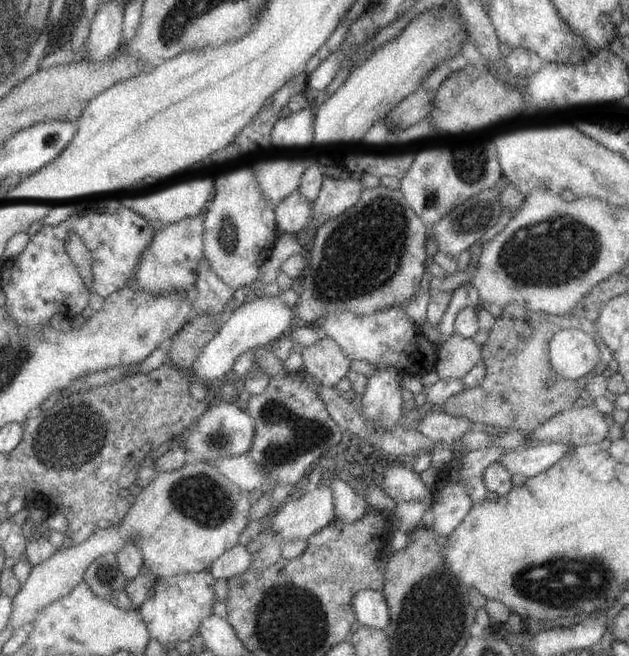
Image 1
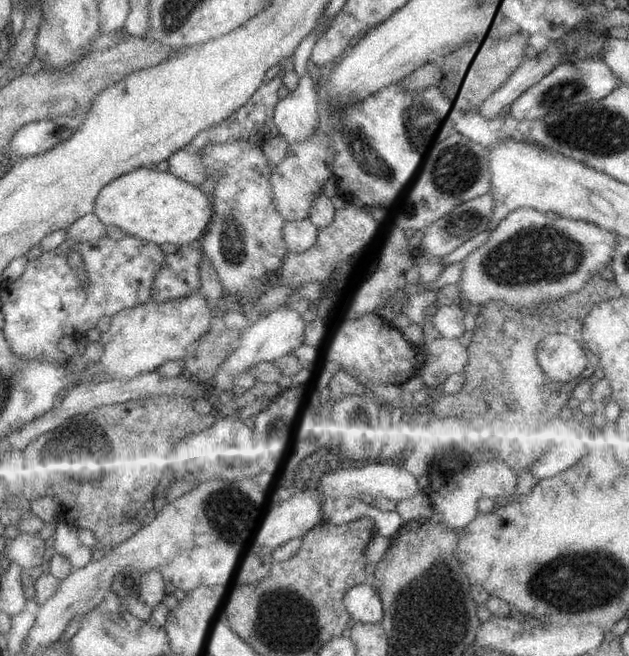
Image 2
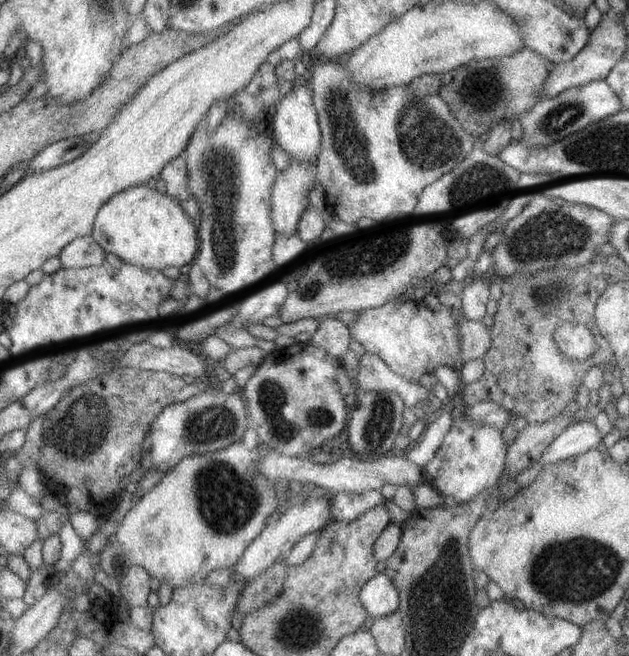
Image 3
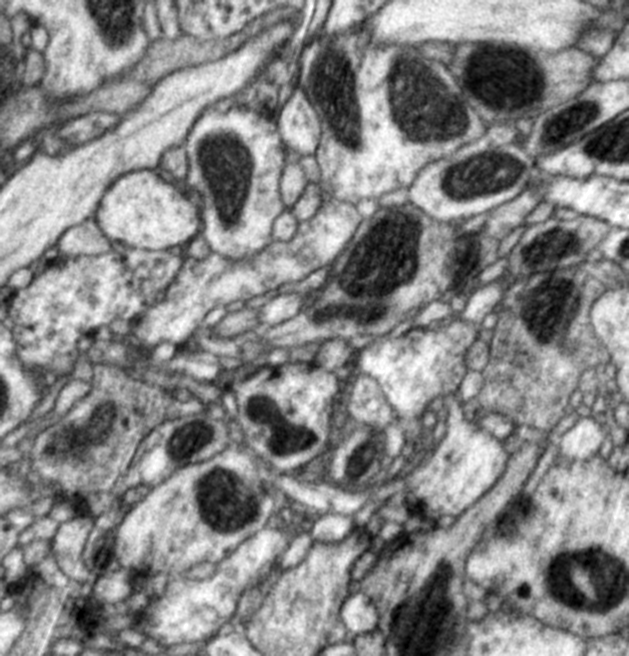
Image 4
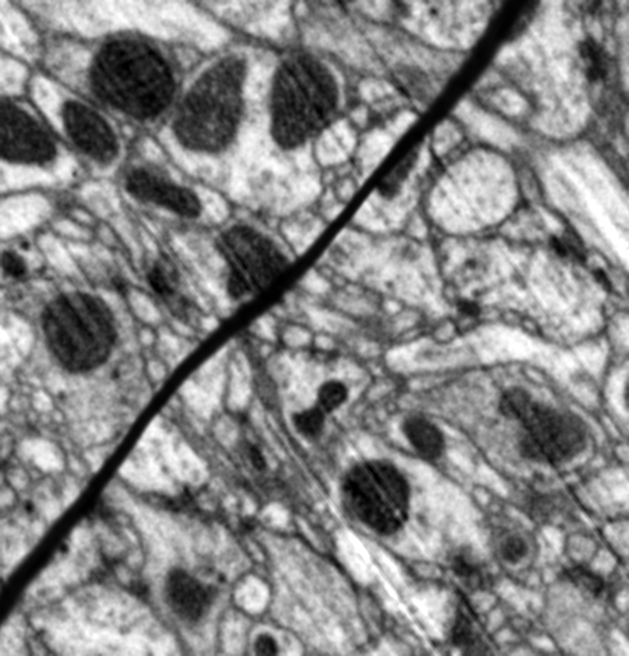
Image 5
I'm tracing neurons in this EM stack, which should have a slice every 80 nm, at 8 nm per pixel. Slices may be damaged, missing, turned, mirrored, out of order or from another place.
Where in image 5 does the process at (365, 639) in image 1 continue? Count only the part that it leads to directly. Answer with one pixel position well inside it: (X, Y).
(234, 623)

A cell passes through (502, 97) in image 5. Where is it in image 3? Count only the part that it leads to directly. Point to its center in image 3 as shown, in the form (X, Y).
(60, 153)

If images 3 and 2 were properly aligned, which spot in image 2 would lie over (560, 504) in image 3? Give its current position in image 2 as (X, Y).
(569, 512)

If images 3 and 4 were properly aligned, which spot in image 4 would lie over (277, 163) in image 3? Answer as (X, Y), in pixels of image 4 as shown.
(280, 154)

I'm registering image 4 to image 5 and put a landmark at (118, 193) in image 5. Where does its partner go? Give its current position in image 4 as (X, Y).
(527, 181)

